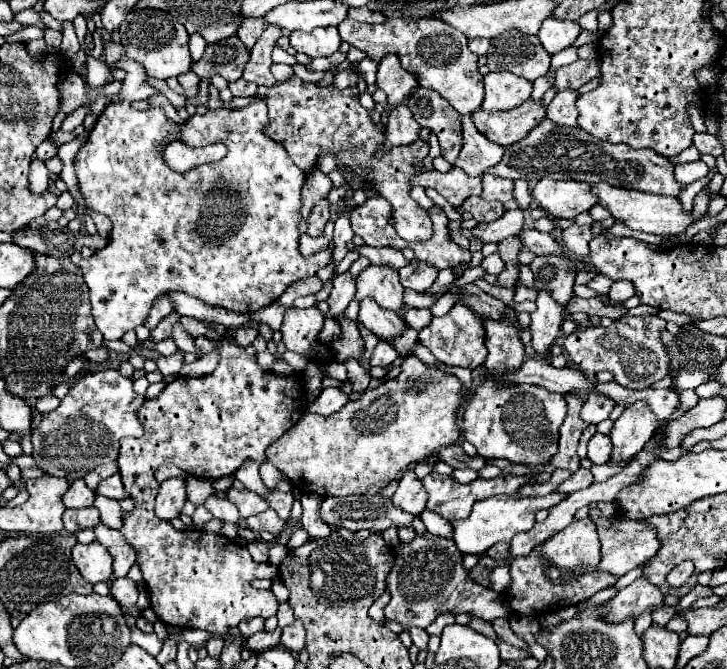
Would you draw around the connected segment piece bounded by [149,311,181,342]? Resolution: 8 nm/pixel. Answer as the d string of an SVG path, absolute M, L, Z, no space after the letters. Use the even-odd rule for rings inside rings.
M175 311L171 312L157 325L157 327L151 331L149 340L159 342L172 334L173 326L179 322L181 316Z

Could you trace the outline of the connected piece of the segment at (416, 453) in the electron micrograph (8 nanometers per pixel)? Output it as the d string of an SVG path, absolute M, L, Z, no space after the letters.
M409 355L403 359L401 363L401 373L389 381L385 381L383 385L379 385L377 389L367 389L363 393L363 397L359 401L349 401L343 409L335 411L333 415L329 417L323 417L323 415L313 415L313 413L305 413L299 423L295 423L295 427L291 427L291 431L283 433L275 443L271 443L271 447L267 449L267 461L265 463L271 463L275 465L281 473L285 473L289 477L289 481L295 485L297 491L301 493L317 493L321 497L329 497L329 495L379 495L391 479L395 479L399 473L403 473L405 469L409 469L409 465L413 467L415 463L423 463L425 459L429 459L431 455L435 455L435 451L439 447L447 447L451 443L455 443L459 439L459 425L455 423L457 421L457 415L455 415L455 409L459 407L459 401L461 401L461 381L455 377L455 375L449 375L449 373L443 373L443 371L435 371L435 369L429 369L425 363L421 363L415 355Z

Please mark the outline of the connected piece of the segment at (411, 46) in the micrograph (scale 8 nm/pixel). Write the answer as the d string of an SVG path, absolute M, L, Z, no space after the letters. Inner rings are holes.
M345 19L339 27L343 41L367 53L367 59L379 63L385 55L397 55L403 69L413 73L421 87L441 93L459 113L473 113L483 103L483 77L477 55L467 49L467 37L439 19L391 19L385 23L359 23Z

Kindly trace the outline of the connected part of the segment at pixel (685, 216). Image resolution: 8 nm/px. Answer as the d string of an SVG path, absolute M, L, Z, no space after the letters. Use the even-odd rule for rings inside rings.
M609 183L591 185L591 193L611 213L613 219L625 223L627 227L631 227L635 231L645 231L645 233L655 233L655 235L677 235L677 233L683 233L693 223L691 213L685 213L681 209L679 199L669 199L669 197L661 197L661 195L649 195L649 193L633 191L633 189L611 187Z

